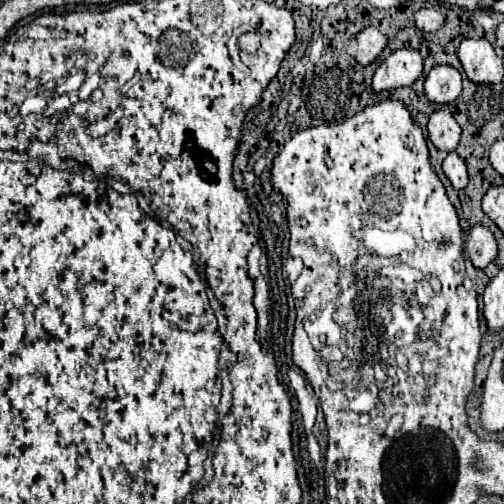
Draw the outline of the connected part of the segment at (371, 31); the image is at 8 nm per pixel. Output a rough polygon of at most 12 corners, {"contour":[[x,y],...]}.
{"contour":[[374,27],[356,35],[354,59],[366,67],[380,57],[388,37]]}

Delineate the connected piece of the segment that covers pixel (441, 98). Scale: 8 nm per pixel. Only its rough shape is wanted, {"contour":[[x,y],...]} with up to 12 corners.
{"contour":[[436,65],[426,81],[430,103],[452,105],[462,77],[450,65]]}

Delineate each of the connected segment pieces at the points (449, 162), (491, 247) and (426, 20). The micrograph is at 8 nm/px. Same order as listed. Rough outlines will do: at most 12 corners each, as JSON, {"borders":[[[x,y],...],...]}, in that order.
{"borders":[[[448,153],[442,163],[444,175],[456,191],[468,183],[466,163]],[[474,225],[466,253],[476,269],[496,259],[496,239],[484,225]],[[418,9],[414,23],[432,33],[442,27],[444,15],[434,9]]]}

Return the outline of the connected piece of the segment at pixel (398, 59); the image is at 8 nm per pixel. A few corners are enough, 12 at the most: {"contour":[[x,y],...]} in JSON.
{"contour":[[396,49],[374,73],[372,89],[408,87],[422,75],[422,57]]}

